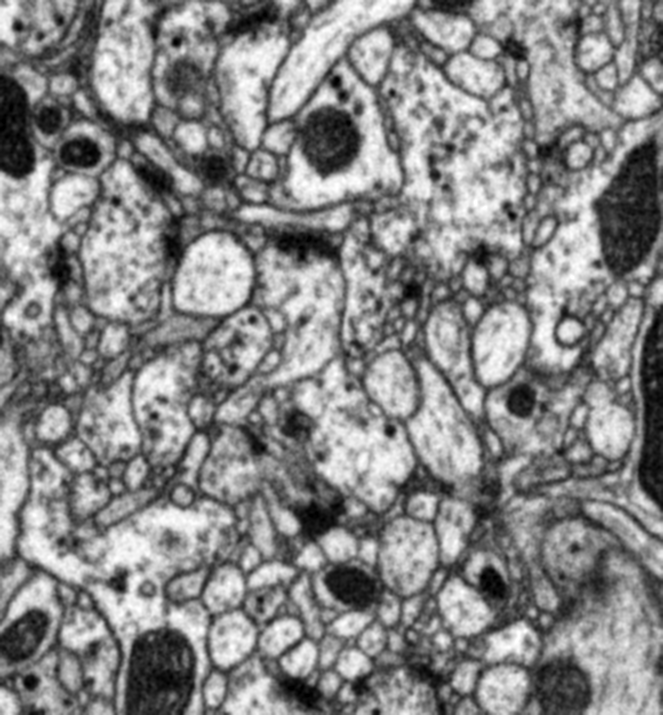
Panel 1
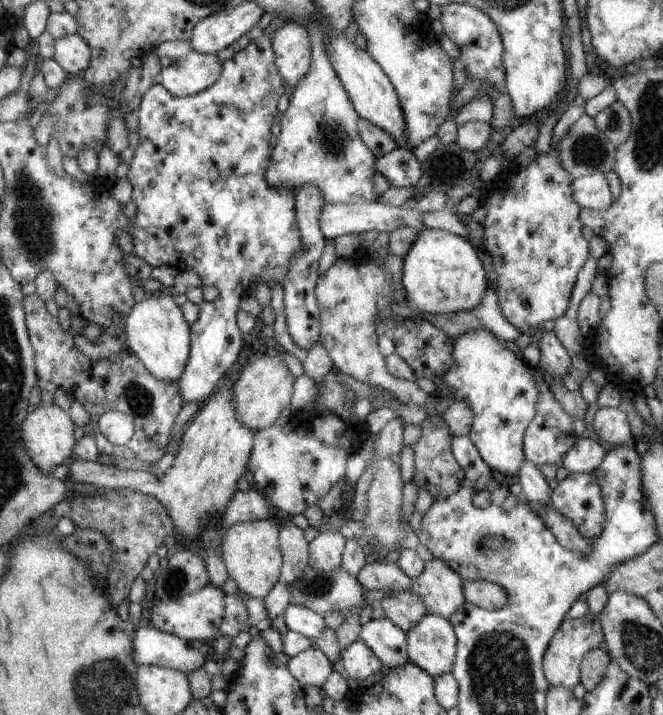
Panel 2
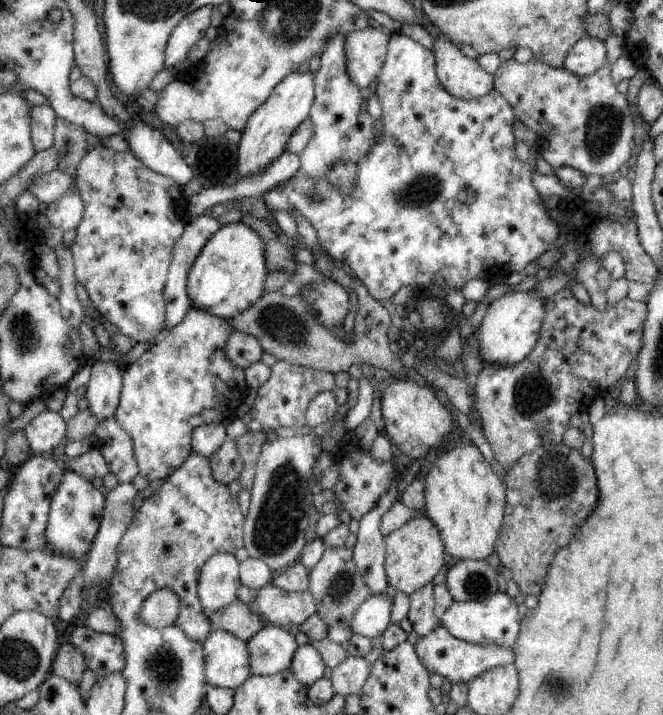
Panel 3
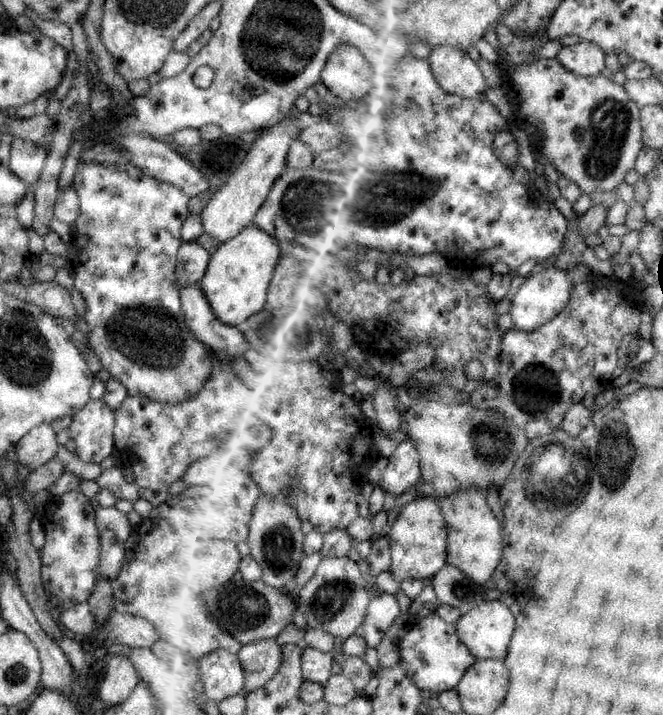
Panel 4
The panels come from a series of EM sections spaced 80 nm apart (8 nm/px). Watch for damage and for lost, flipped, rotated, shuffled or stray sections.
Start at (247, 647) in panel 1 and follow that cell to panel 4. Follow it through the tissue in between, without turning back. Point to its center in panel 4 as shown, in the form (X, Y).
(224, 677)

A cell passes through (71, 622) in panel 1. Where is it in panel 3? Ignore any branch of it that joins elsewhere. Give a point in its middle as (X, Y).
(104, 655)

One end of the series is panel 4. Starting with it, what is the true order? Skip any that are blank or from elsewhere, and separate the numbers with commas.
4, 3, 2, 1

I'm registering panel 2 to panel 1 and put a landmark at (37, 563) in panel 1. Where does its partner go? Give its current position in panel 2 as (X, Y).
(625, 563)

